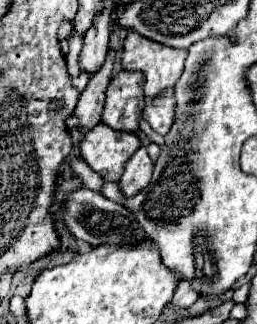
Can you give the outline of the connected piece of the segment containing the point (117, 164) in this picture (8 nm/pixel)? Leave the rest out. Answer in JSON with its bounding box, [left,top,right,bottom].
[81,123,141,181]

